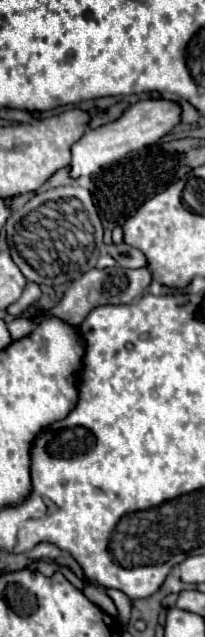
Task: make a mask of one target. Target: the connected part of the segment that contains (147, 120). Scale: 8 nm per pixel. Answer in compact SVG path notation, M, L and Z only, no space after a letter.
M163 97L141 99L135 105L131 105L119 121L113 121L113 123L103 125L99 129L85 131L85 135L71 149L71 155L73 155L71 175L77 179L77 177L85 177L85 175L91 175L91 173L97 173L101 169L111 167L111 163L119 163L121 157L125 157L127 153L159 141L179 121L181 121L181 107L177 101L163 99Z

